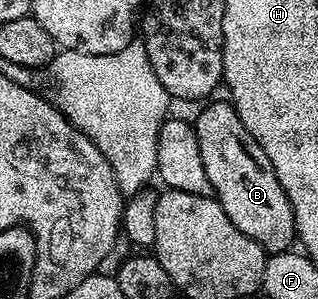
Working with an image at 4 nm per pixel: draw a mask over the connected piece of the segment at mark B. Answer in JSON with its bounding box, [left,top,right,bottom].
[192,101,296,255]

